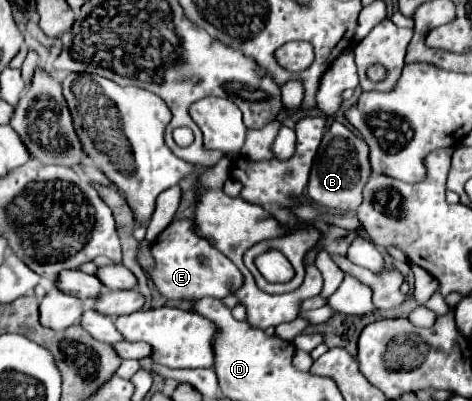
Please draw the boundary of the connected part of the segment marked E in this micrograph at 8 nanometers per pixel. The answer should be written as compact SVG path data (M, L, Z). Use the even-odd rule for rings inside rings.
M193 218L173 220L153 242L151 254L155 258L155 268L149 272L149 278L155 282L159 292L167 298L191 300L191 302L203 296L225 298L237 292L237 288L241 288L243 274L239 272L239 268L233 262L229 262L229 258L221 254L215 246L211 246L205 238L193 232ZM201 254L207 258L205 264L199 262Z

